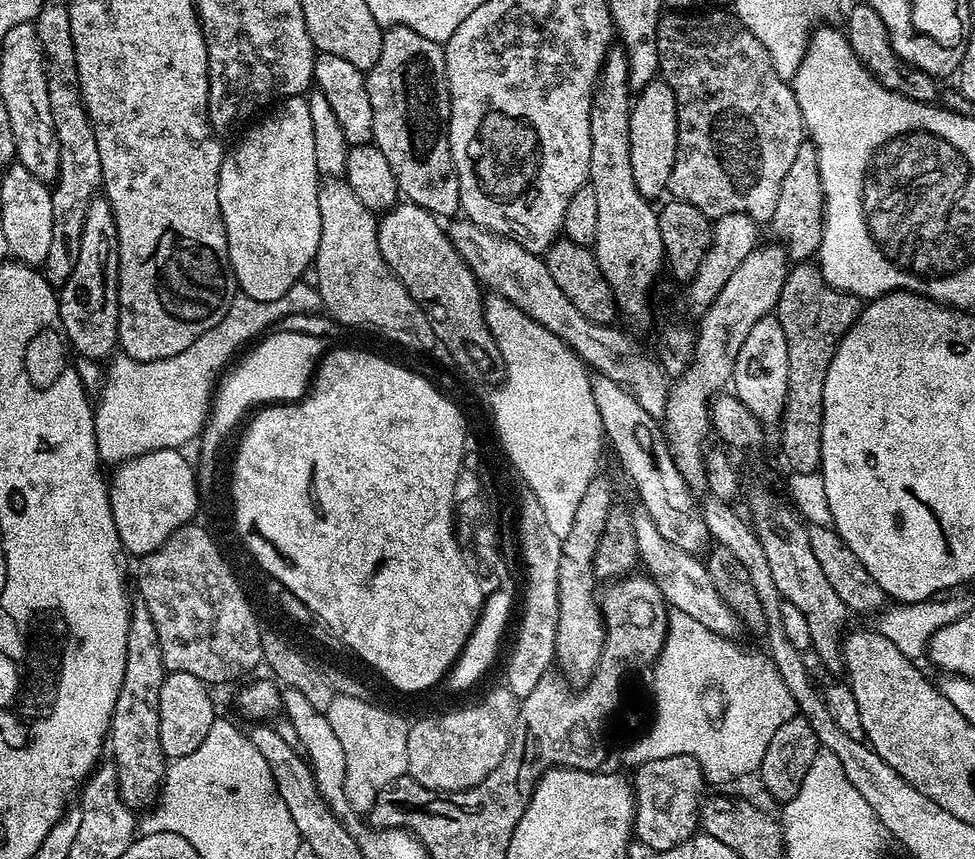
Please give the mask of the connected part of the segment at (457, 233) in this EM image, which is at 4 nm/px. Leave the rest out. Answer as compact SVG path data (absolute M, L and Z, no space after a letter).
M467 218L452 223L448 228L449 239L483 287L489 287L489 291L518 306L527 316L562 338L595 373L624 386L652 417L657 420L663 417L670 384L655 357L650 358L636 341L616 328L617 325L590 322L579 313L555 285L543 257L537 253L518 246L513 240L486 231Z

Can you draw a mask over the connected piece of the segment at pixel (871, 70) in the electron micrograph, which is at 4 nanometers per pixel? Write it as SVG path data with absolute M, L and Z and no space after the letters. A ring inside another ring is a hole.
M856 2L856 5L848 12L848 21L842 24L842 31L848 37L856 57L863 62L868 73L882 86L886 86L911 100L920 100L924 104L933 103L937 99L935 97L937 77L912 67L896 53L890 42L890 34L886 30L886 22L882 22L882 18L874 10L874 6L866 6L863 2Z

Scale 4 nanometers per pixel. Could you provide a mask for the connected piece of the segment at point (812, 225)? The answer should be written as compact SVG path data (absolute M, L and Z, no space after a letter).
M806 142L798 146L794 163L790 165L786 178L782 178L782 190L778 190L778 206L774 206L770 227L781 240L777 241L786 249L789 261L808 262L819 253L824 233L824 195L815 144Z

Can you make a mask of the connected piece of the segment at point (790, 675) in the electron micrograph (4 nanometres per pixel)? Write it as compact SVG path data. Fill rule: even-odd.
M705 493L700 500L700 509L706 522L709 537L717 543L719 547L724 547L732 554L738 562L742 563L746 572L750 575L750 582L757 591L758 602L762 605L762 614L766 617L766 649L769 659L771 659L782 680L786 682L786 688L789 690L791 697L795 702L808 700L808 696L821 696L821 691L812 684L808 666L803 658L805 656L801 649L798 649L790 642L786 636L785 627L782 621L782 608L784 599L774 583L774 577L771 575L770 562L767 561L766 554L763 553L762 544L758 542L755 529L732 508L732 504L727 500L718 498L712 493Z

